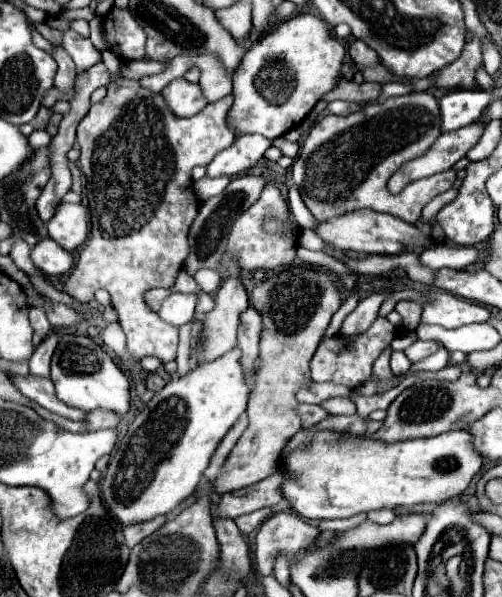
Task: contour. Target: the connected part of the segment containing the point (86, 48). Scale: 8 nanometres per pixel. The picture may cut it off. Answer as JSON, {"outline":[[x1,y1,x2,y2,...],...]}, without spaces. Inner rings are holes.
{"outline":[[72,29,64,31,62,47,64,47,64,49,68,51,68,55,74,59,74,63,76,63,76,71,78,71,78,73,102,61,100,51,90,43,90,39,78,35,78,33,72,31]]}

